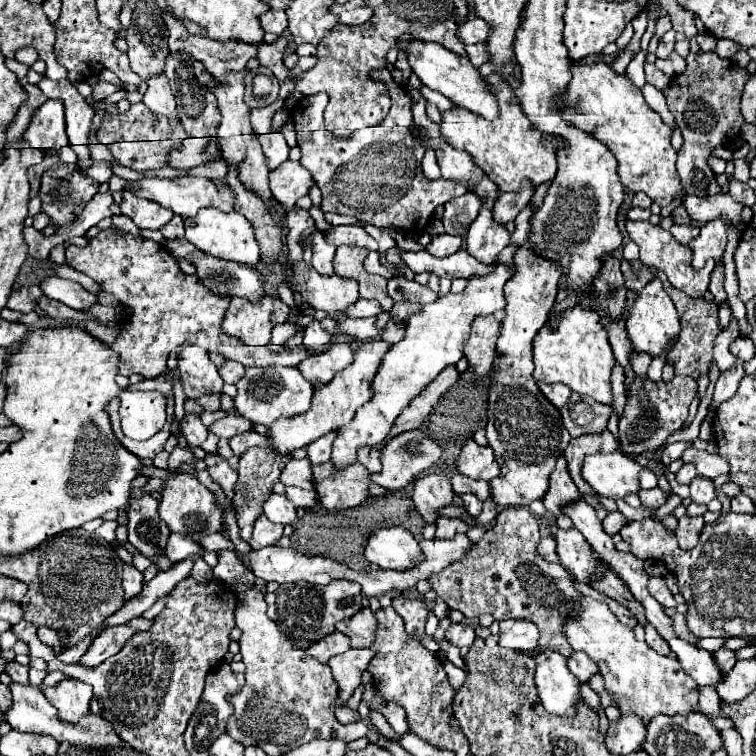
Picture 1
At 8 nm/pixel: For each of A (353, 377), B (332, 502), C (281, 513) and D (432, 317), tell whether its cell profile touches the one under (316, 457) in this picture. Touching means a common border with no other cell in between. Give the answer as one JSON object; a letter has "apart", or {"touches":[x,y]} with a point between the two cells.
{"A":{"touches":[321,436]},"B":{"touches":[321,463]},"C":"apart","D":{"touches":[332,445]}}

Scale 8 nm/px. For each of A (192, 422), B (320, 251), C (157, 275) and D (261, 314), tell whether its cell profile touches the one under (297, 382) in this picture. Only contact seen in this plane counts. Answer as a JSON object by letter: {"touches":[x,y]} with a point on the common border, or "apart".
{"A":"apart","B":"apart","C":{"touches":[271,365]},"D":"apart"}

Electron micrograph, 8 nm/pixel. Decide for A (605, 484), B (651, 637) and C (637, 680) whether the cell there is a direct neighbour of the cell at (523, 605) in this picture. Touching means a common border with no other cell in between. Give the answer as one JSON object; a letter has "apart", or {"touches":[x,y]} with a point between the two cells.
{"A":"apart","B":"apart","C":{"touches":[567,622]}}

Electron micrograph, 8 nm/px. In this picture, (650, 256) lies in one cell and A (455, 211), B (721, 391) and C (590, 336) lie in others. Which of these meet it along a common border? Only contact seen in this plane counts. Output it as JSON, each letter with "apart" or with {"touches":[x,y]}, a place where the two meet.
{"A":"apart","B":"apart","C":"apart"}

